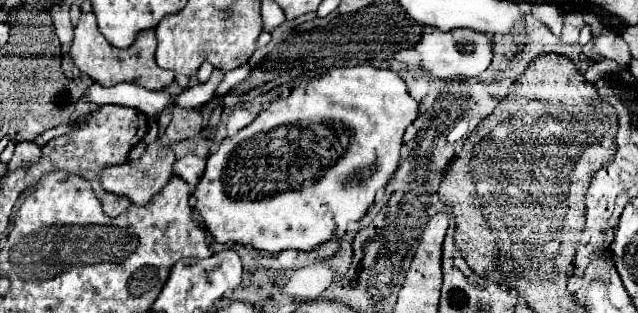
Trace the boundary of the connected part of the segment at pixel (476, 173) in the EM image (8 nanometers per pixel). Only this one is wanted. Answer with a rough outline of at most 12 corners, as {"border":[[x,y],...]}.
{"border":[[535,58],[451,160],[469,268],[567,284],[617,112]]}

